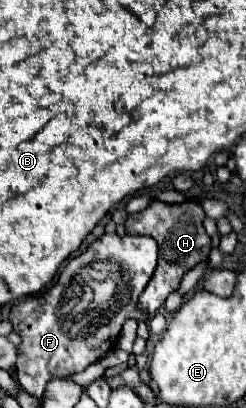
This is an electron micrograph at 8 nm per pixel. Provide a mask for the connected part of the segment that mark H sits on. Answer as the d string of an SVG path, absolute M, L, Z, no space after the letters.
M152 200L150 206L138 214L128 216L126 234L148 234L158 242L158 268L148 282L146 290L138 298L138 310L154 316L166 302L168 294L180 286L182 276L194 268L200 260L208 258L210 238L206 230L202 230L202 206L194 200L186 200L182 204L168 204L162 200Z

